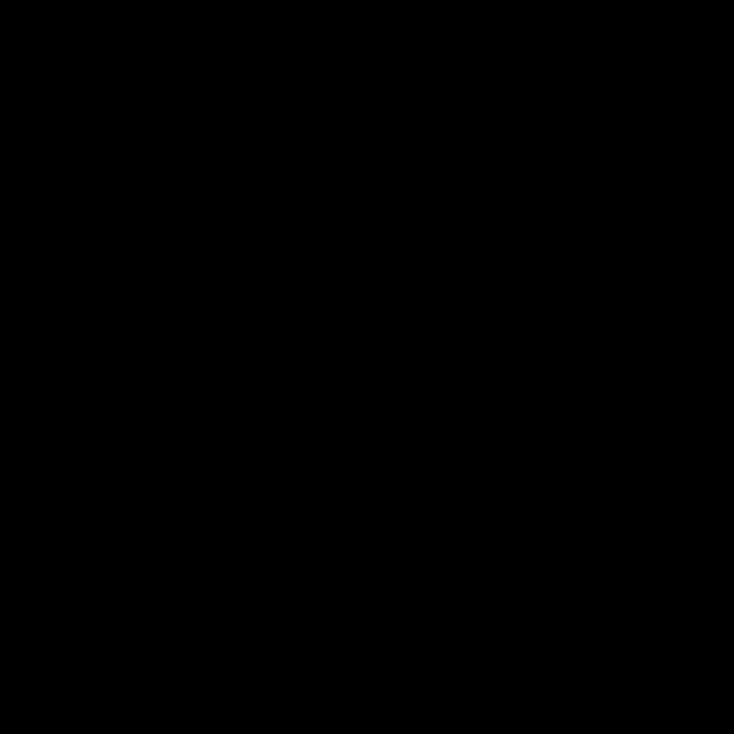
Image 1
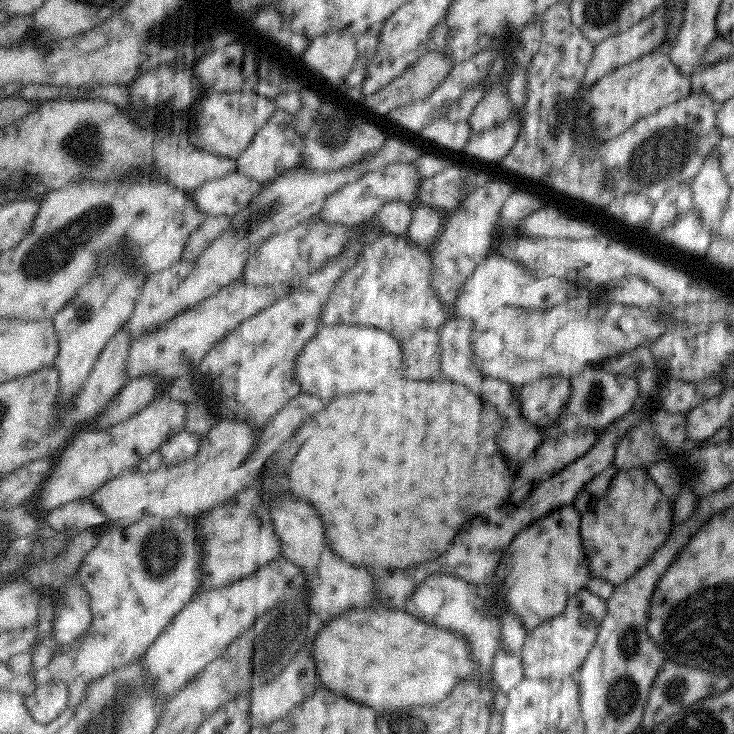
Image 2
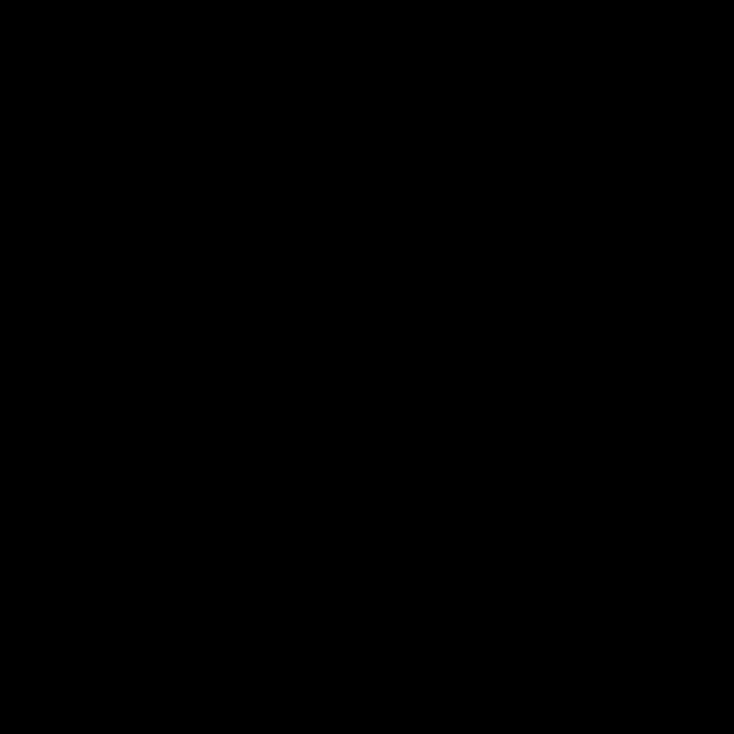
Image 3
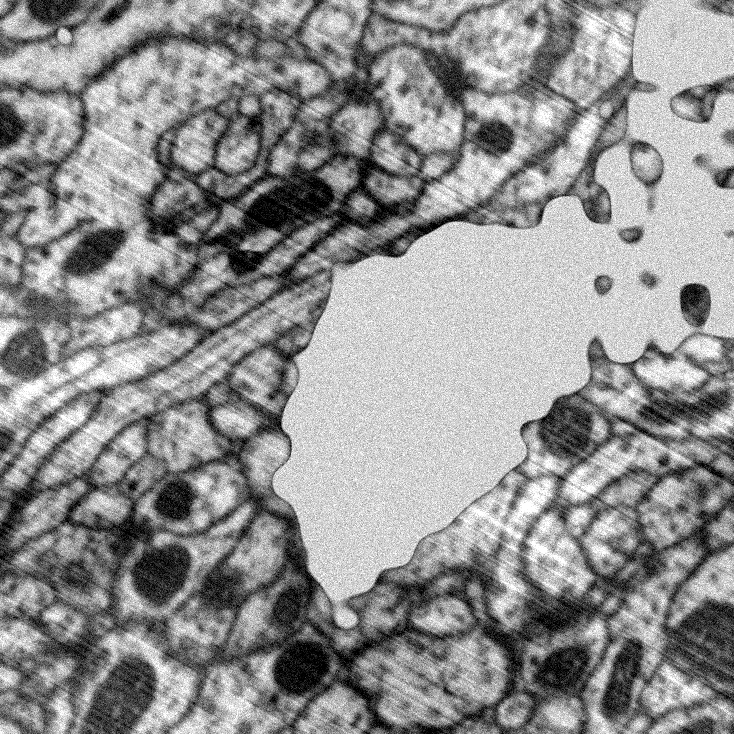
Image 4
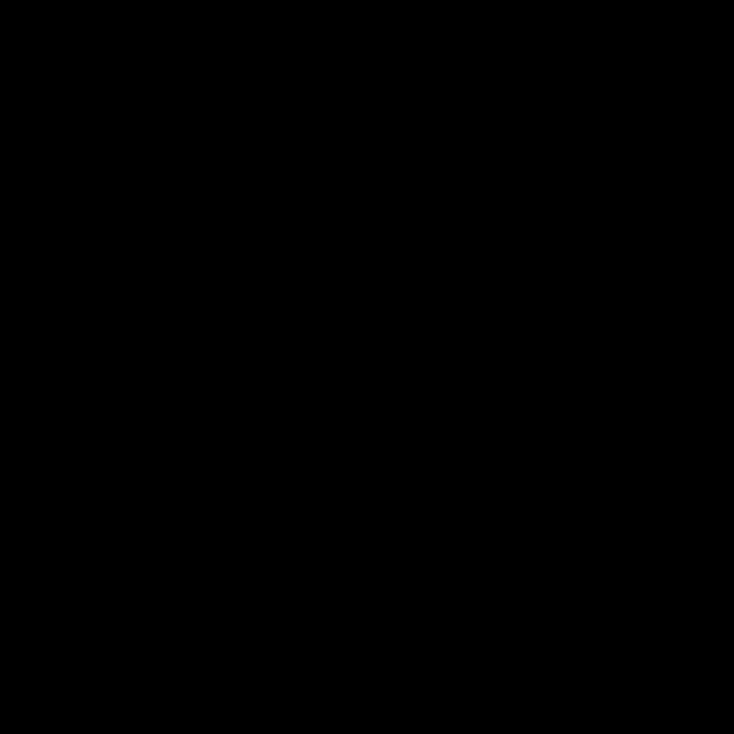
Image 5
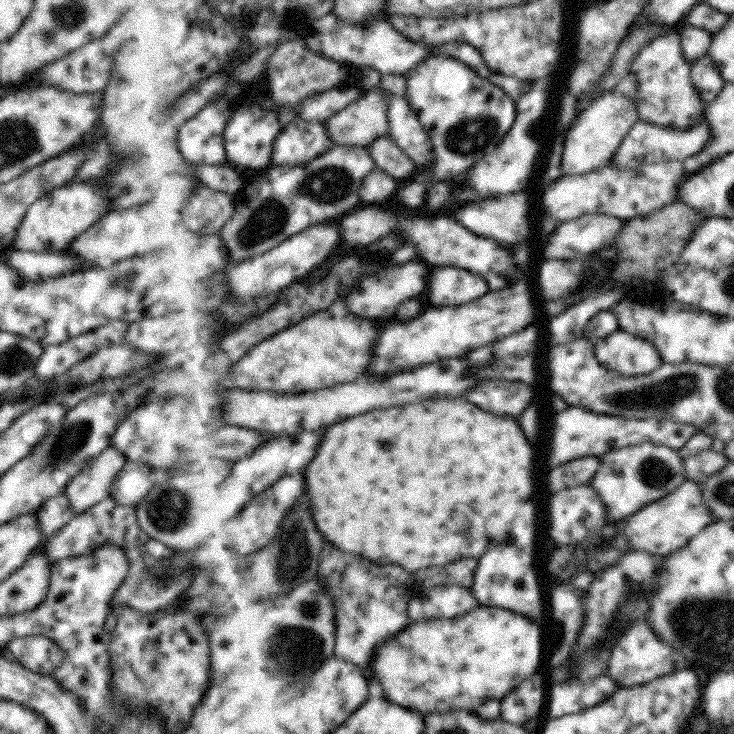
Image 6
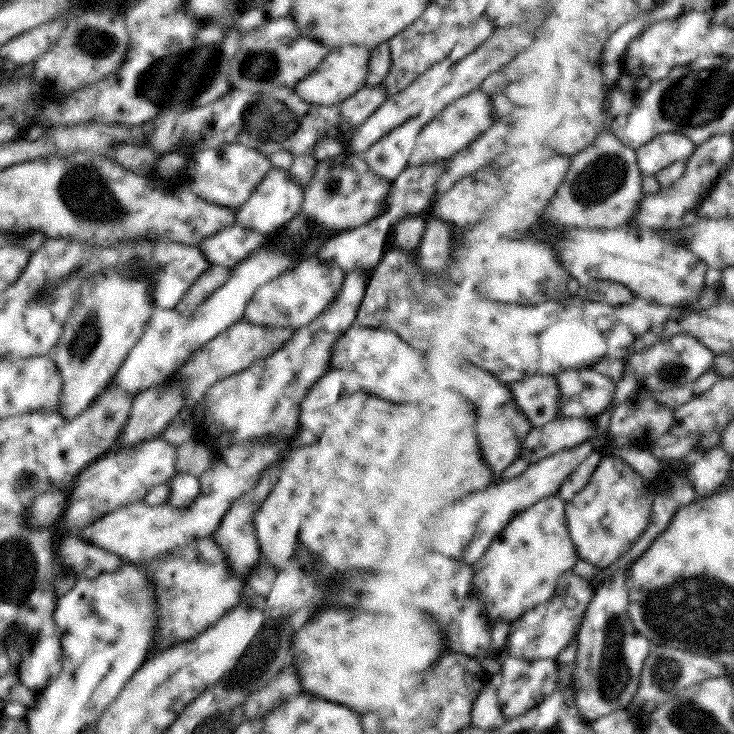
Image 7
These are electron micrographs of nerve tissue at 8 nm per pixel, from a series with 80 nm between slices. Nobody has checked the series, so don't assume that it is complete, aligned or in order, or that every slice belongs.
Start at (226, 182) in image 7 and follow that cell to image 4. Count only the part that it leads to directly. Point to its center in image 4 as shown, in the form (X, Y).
(195, 146)

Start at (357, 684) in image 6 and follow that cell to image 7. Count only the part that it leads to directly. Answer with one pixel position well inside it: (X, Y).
(314, 732)

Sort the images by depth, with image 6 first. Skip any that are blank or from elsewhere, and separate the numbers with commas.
6, 4, 2, 7

